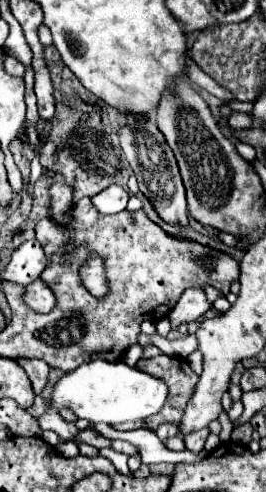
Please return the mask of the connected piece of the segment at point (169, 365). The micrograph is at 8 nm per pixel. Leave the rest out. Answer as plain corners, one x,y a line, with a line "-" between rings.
159,355
159,357
151,357
151,359
141,359
137,363
137,369
155,375
159,379
167,379
167,387
169,387
169,397
165,401
165,407
161,409
159,415
153,415
151,419
147,419
151,429
157,429
161,423
181,423
183,411
187,401
191,399
197,379
199,375
191,371
189,363
181,357
169,357
169,355

